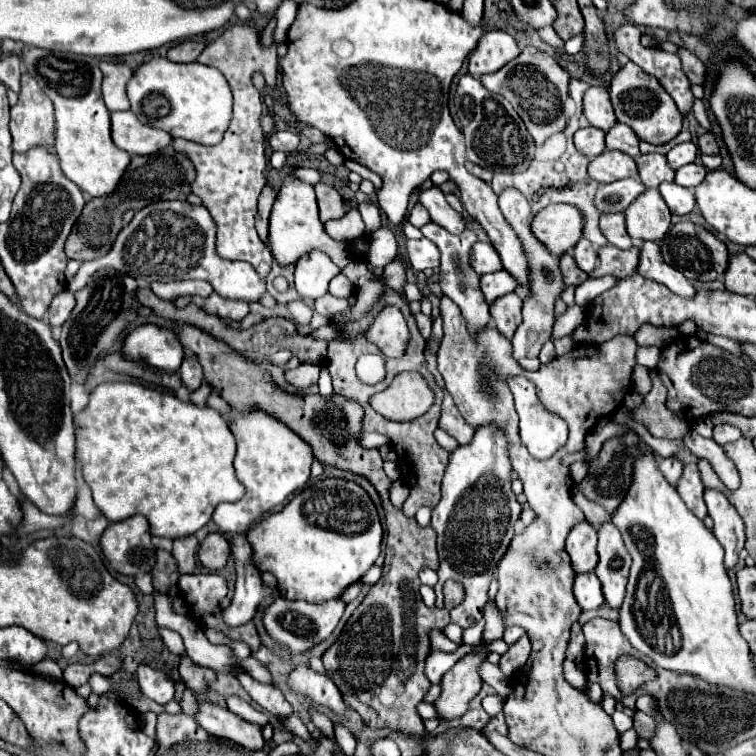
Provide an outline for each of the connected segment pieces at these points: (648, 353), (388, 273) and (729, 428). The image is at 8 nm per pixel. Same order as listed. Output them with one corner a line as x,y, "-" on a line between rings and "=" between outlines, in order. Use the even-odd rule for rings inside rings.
655,345
639,347
636,353
637,363
641,363
649,369
654,369
659,363
659,353
661,353
661,347
655,347
=
395,259
391,261
391,265
383,271
383,277
385,277
385,283
393,289
399,289
403,293
403,283
405,283
405,269
403,265
=
715,425
713,429
713,439
719,443
719,445
725,445
725,443
731,443
731,441
737,441
741,437
741,431
733,425

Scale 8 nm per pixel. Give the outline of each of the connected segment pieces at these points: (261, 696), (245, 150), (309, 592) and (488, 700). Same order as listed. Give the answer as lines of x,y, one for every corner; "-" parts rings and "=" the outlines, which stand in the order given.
243,671
235,673
235,677
245,687
245,691
251,695
251,699
257,705
261,705
263,709
267,709
269,713
273,713
273,715
289,715
289,713
293,713
291,705
285,701
285,697
281,693
281,689
277,689
275,685
259,683
249,673
243,673
=
249,23
231,25
217,41
207,45
203,53
197,57
199,63
211,65
223,73
231,91
233,91
233,119
229,129
223,135
223,141
211,147
189,143
183,139
173,139
173,149
183,153
195,165
195,181
191,183
191,193
201,197
203,205
211,211
217,223
217,253
229,261
247,261
255,267
261,279
265,279
271,271
271,249
259,239
255,231
255,213
257,199
261,189
265,187
265,167
267,167
267,137
259,127
263,103
261,95
251,83
255,71
261,71
265,81
275,85
277,77
277,49
263,49
259,45
257,29
=
329,477
297,493
283,507
283,511
269,515
267,519
259,521
259,525
253,525
247,537
251,541
251,547
255,549
255,563
259,565
259,571
275,573
277,589
285,599
305,599
311,603
319,603
341,597
341,593
351,583
359,581
367,573
367,569
377,561
377,557
381,555
383,523
375,503
361,485
349,479
=
489,695
482,700
483,709
492,717
502,711
503,704
503,700
498,695

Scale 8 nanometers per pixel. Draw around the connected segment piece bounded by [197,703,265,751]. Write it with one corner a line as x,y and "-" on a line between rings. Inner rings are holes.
199,703
197,723
209,735
233,741
251,751
259,751
265,745
265,741
261,737
261,727
251,725
251,723
243,721
241,717
235,717
233,713
229,713
229,709
223,709
213,703

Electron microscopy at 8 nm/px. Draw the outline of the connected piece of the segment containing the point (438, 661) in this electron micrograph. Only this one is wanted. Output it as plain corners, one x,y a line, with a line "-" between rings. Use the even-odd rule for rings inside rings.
462,644
453,653
445,653
440,651
431,651
425,660
424,672
429,681
437,681
441,683
441,677
464,657
467,653
471,653
476,649
476,646

